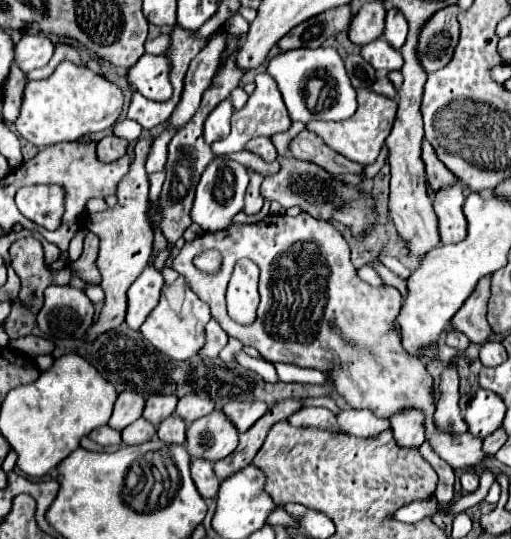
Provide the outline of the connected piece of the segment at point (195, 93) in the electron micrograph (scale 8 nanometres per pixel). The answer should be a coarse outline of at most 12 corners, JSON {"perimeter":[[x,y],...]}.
{"perimeter":[[226,31],[192,59],[170,129],[184,127],[218,71]]}

